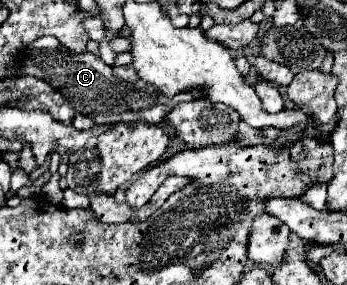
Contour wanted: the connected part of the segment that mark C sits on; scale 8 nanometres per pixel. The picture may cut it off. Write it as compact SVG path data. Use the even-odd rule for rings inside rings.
M42 36L20 52L16 60L16 76L34 76L48 82L52 88L56 88L70 100L78 114L86 114L96 124L116 124L136 120L160 122L164 120L164 114L172 106L202 98L200 90L184 90L172 98L164 98L162 94L152 92L152 88L144 84L144 80L138 80L134 84L122 82L116 76L112 76L110 66L104 64L100 56L92 52L72 52L64 48L54 36Z

